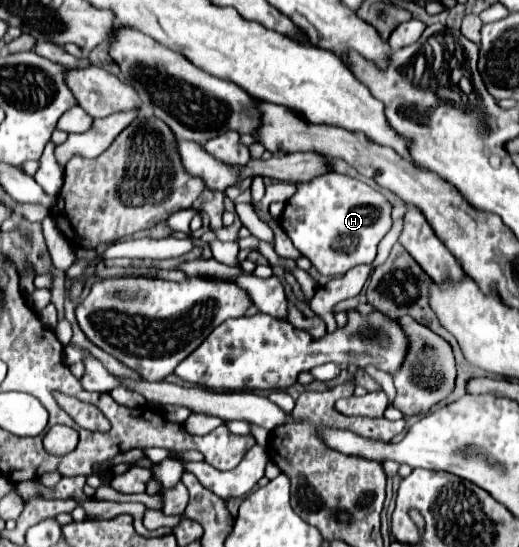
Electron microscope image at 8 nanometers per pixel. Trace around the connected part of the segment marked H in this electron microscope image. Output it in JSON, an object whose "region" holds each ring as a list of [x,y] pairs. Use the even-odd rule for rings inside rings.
{"region":[[[336,172],[320,174],[310,182],[300,182],[296,194],[286,202],[280,216],[282,228],[292,244],[324,276],[342,276],[352,266],[372,264],[376,246],[392,228],[390,202],[372,186]]]}

